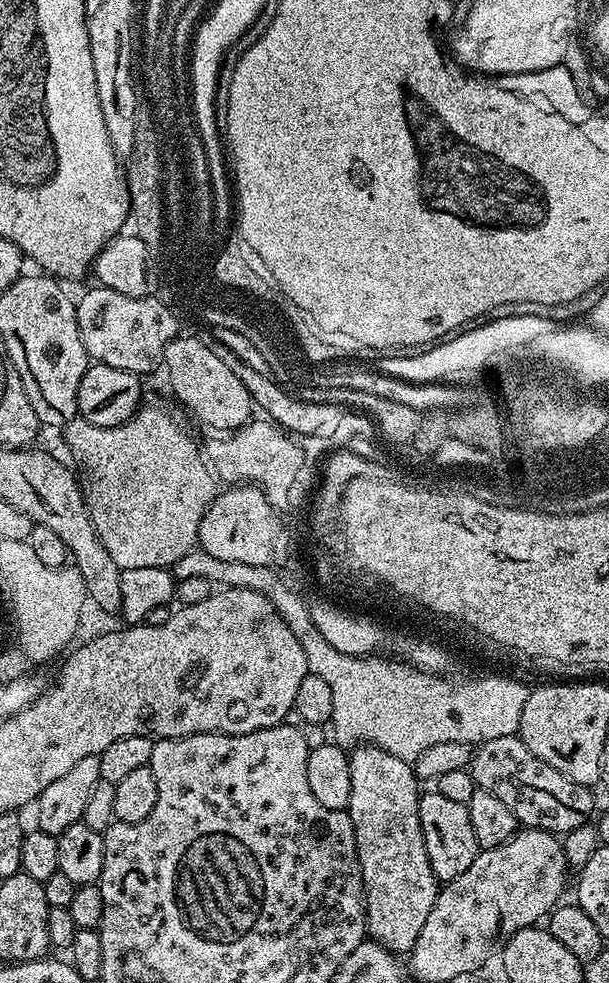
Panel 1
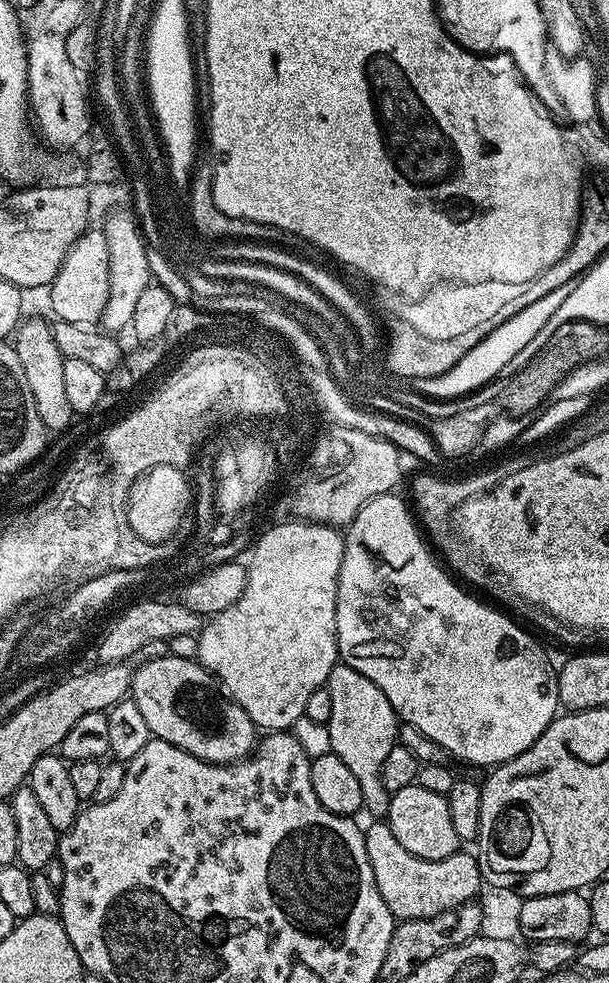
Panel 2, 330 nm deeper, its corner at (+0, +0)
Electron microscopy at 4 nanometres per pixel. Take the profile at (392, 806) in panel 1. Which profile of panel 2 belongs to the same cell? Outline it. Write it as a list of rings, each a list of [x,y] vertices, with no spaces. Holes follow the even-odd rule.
[[[338,662],[330,670],[326,685],[330,694],[330,718],[327,725],[330,730],[331,752],[358,778],[358,786],[362,786],[363,811],[373,812],[373,817],[384,818],[388,814],[389,792],[382,786],[382,762],[386,762],[386,754],[398,742],[398,717],[394,706],[386,702],[386,694],[366,678],[366,674],[358,674],[350,666]]]

